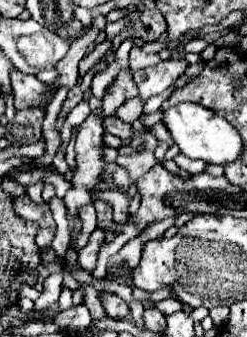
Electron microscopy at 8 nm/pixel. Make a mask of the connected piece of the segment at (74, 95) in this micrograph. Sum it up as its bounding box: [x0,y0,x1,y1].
[56,84,82,130]

